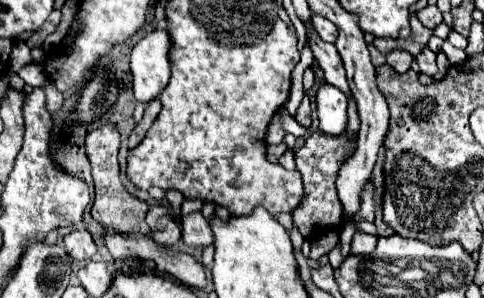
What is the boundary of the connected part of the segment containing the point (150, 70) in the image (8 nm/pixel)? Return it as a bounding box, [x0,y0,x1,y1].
[132,30,170,104]

